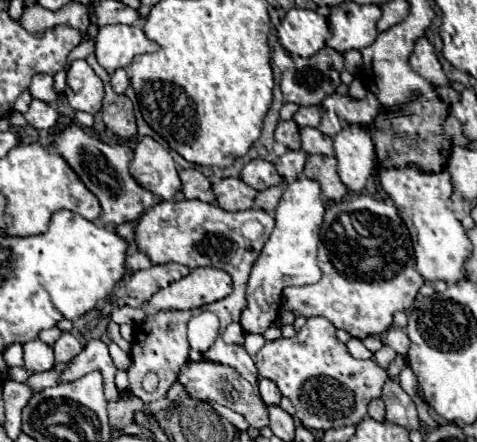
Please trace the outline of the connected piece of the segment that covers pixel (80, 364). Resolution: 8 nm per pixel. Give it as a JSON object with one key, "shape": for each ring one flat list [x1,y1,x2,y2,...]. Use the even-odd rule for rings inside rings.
{"shape":[[94,339,90,341,84,351,80,355,76,355,70,363,68,363,68,369,64,369,60,373,60,383,68,383,68,381,74,381,74,379,80,379,84,377,86,373,90,371,102,371,104,375,104,381,106,381,106,387,110,387,110,393,112,393,112,399,116,401,118,397,118,389,114,385,114,375,116,375,116,367,108,355,108,349,106,349,106,343]]}

